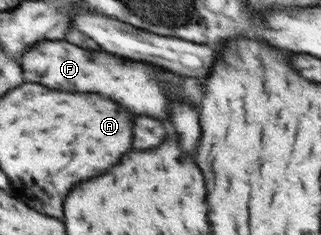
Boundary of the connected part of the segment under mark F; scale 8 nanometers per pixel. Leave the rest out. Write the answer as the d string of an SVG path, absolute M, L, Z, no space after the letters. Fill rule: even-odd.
M42 41L42 45L36 45L34 49L30 49L30 53L26 53L26 61L22 61L22 65L26 65L26 81L50 85L50 89L58 91L98 93L102 97L118 101L118 105L130 109L132 113L156 119L168 119L170 115L170 99L160 87L162 81L170 83L178 95L194 101L194 105L200 105L206 89L204 83L198 83L192 77L178 77L166 69L142 61L130 61L126 57L116 57L106 51L80 49L68 41Z

